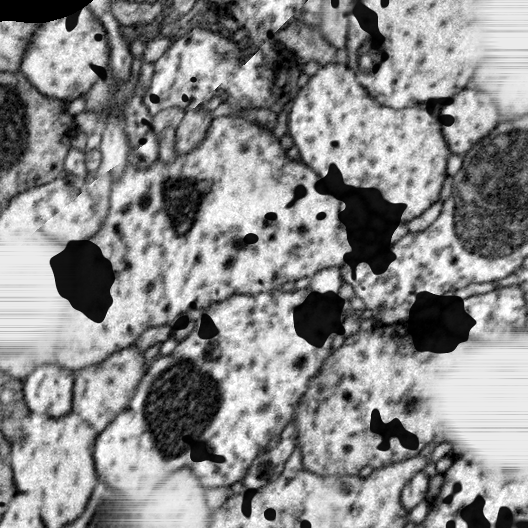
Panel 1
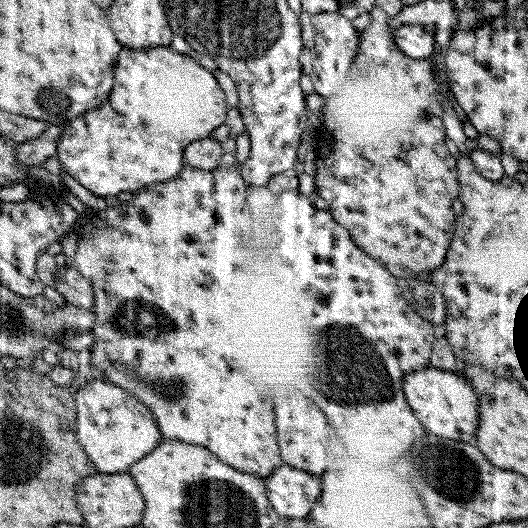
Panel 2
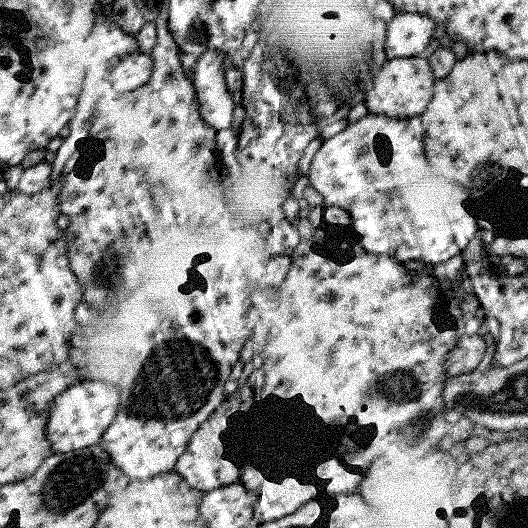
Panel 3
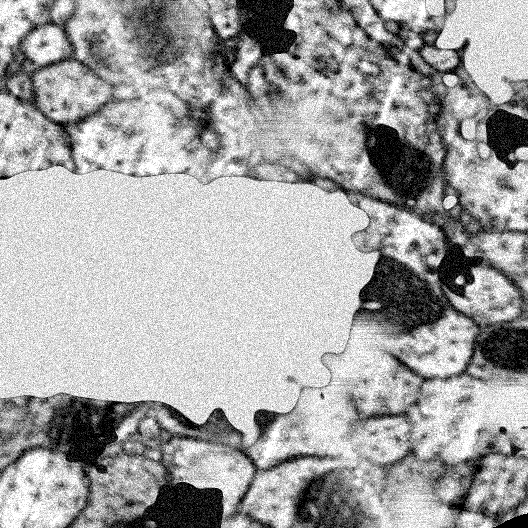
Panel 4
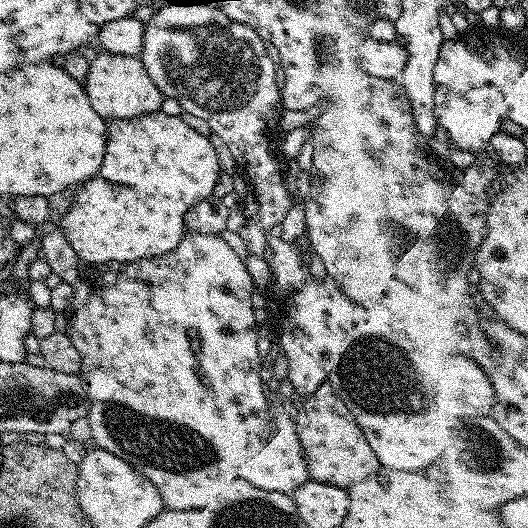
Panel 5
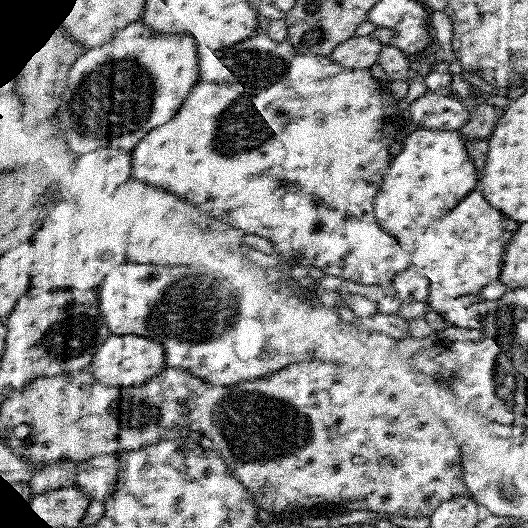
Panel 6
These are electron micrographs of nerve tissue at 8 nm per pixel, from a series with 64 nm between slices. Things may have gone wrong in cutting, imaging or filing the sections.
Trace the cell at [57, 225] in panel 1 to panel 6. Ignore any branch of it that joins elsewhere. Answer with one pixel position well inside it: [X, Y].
[200, 18]

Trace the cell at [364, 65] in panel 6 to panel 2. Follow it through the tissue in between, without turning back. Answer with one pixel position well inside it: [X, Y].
[70, 285]

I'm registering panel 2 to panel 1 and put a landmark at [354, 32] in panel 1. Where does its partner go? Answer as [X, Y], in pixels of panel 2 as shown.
[27, 109]

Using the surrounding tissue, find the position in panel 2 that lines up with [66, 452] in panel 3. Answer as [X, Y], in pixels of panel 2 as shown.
[449, 439]

